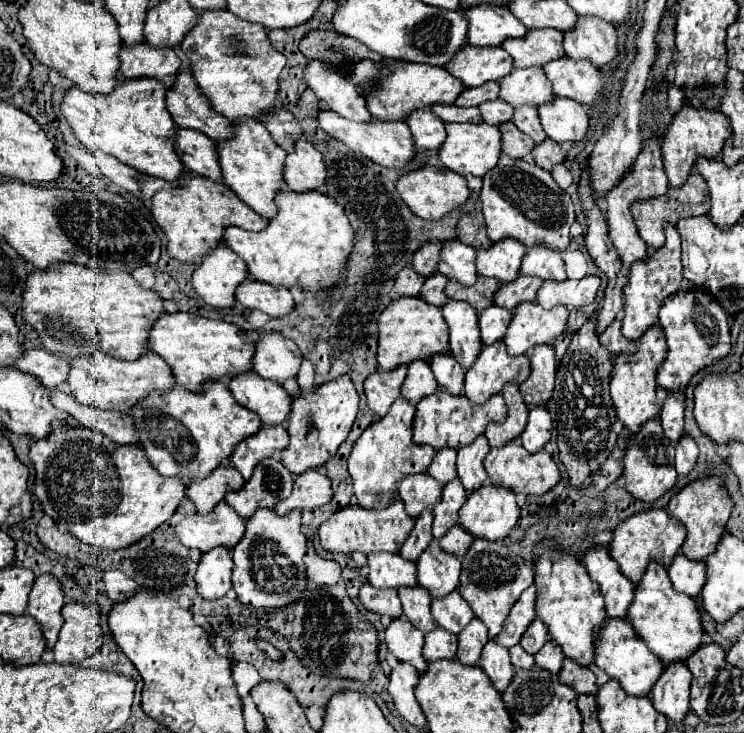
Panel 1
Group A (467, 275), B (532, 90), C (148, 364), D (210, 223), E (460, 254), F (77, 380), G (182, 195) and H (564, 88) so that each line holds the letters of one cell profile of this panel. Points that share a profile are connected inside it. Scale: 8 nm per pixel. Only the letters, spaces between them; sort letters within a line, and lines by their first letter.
A E
B
C F
D G
H

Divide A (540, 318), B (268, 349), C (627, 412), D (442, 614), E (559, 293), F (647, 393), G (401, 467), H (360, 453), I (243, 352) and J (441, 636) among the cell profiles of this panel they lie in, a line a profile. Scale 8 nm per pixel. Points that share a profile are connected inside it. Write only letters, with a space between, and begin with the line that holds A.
A
B
C F
D
E
G H
I
J

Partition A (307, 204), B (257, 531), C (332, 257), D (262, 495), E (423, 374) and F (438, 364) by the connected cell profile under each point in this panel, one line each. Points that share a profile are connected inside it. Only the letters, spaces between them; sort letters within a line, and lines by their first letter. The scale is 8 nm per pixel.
A C
B
D
E
F

